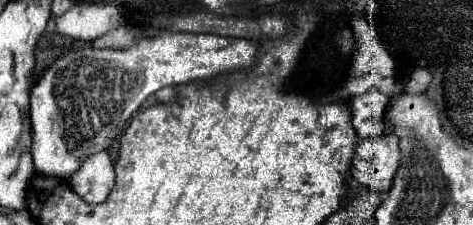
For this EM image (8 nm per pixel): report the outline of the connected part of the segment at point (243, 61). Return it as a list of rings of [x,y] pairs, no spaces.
[[[157,33],[153,37],[135,35],[133,43],[123,49],[95,49],[95,47],[81,47],[73,49],[51,63],[51,67],[41,75],[41,79],[31,87],[29,101],[31,101],[31,157],[35,163],[35,171],[49,177],[69,179],[81,163],[99,151],[105,151],[125,127],[127,119],[139,105],[155,91],[189,83],[201,79],[213,79],[221,73],[249,69],[259,55],[259,47],[247,39],[231,39],[231,37],[217,37],[217,35],[191,35],[191,33]]]

